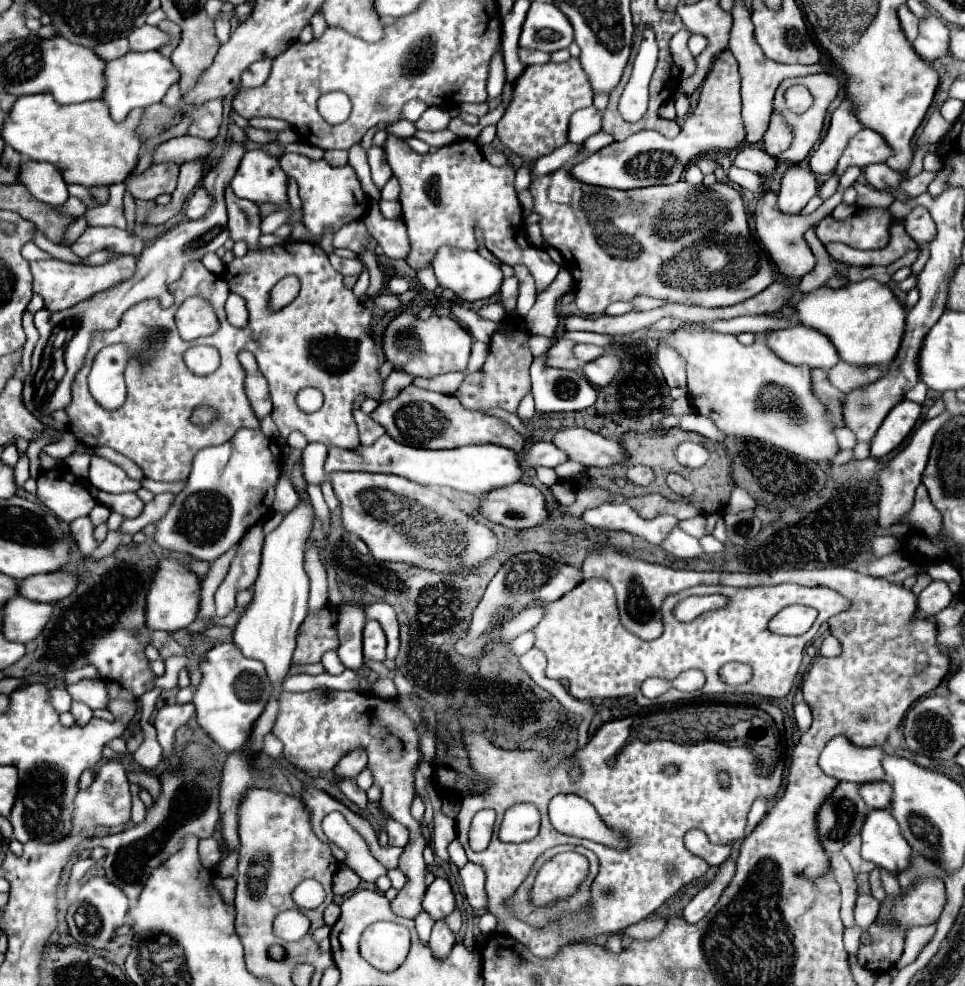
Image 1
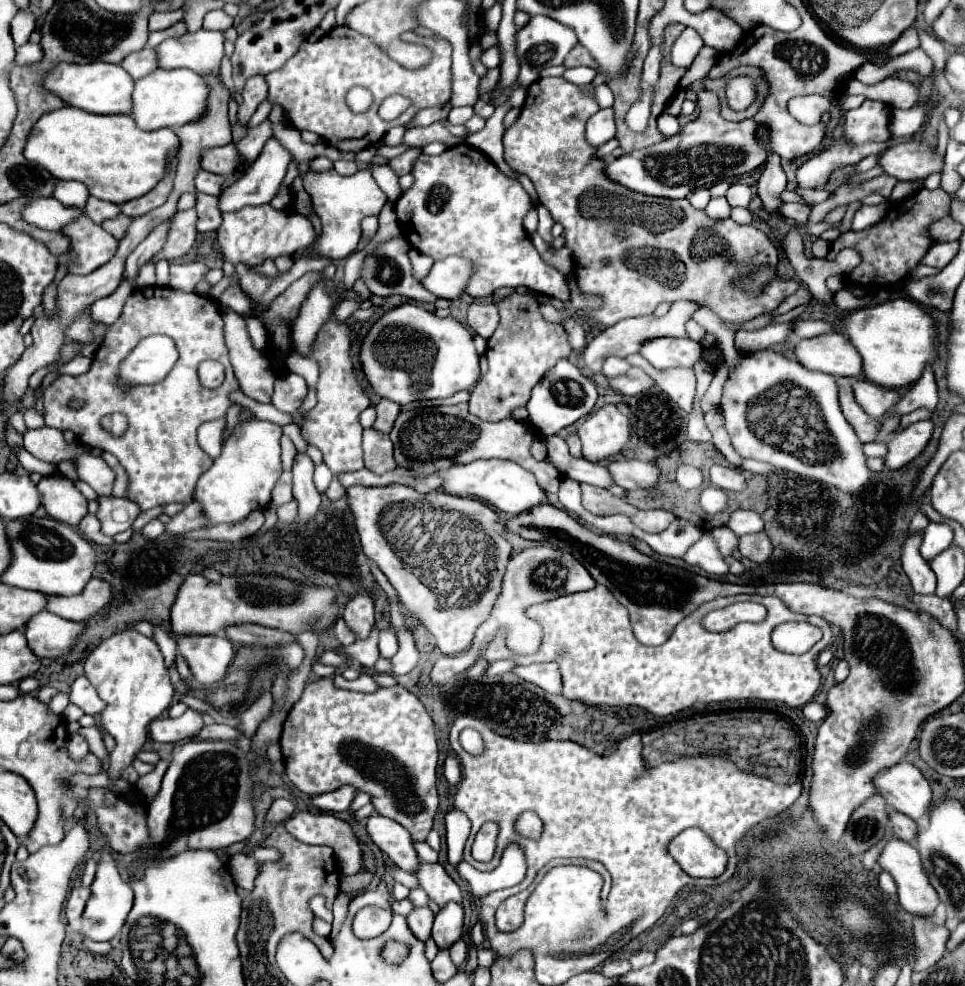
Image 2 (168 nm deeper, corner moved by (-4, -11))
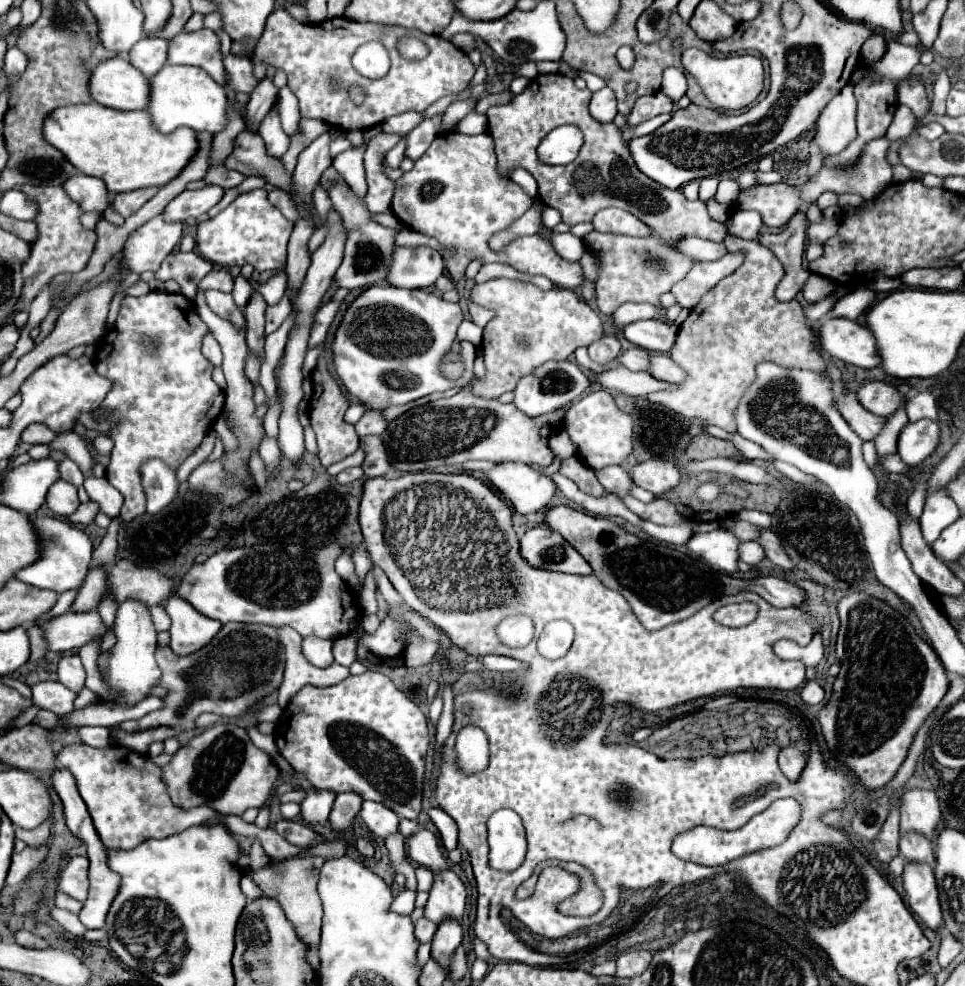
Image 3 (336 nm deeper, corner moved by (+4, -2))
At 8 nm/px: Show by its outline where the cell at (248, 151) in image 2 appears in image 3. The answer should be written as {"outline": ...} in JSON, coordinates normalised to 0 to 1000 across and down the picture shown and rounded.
{"outline":[[[279,79],[270,81],[266,89],[260,93],[260,101],[254,108],[254,126],[258,134],[266,134],[270,122],[277,118],[277,114],[283,110],[287,101],[287,89]]]}

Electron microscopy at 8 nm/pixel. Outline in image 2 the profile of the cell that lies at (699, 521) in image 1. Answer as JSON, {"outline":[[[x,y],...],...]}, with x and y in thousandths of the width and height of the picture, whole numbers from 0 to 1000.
{"outline":[[[745,534],[745,537],[739,537],[735,541],[741,545],[745,557],[749,557],[751,565],[760,563],[760,559],[766,555],[766,545],[755,534]]]}

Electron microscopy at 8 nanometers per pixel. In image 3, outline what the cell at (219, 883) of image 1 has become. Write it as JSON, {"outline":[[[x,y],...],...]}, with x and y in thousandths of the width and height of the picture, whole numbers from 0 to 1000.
{"outline":[[[297,870],[291,874],[279,874],[273,880],[268,880],[266,884],[258,884],[258,888],[262,890],[262,895],[273,903],[275,909],[285,911],[291,921],[295,923],[297,931],[306,937],[308,949],[320,957],[320,968],[318,974],[322,976],[322,980],[328,984],[331,982],[331,970],[328,970],[328,959],[331,959],[331,947],[333,947],[333,913],[328,907],[328,890],[331,890],[331,882],[335,878],[335,870]]]}

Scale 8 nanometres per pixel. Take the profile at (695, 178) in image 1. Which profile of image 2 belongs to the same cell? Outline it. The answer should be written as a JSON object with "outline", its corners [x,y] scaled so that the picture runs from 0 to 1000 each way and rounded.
{"outline":[[[733,190],[722,192],[720,196],[714,198],[714,204],[716,204],[716,208],[718,208],[720,212],[731,212],[733,206],[735,206],[735,202],[737,202],[737,198],[735,198],[735,192],[733,192]]]}

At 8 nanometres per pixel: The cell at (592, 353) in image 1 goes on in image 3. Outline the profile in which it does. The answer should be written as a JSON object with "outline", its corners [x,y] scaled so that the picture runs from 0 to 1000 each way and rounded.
{"outline":[[[652,353],[652,355],[644,355],[639,365],[644,371],[656,377],[664,377],[664,375],[670,375],[673,371],[673,357],[666,353]]]}

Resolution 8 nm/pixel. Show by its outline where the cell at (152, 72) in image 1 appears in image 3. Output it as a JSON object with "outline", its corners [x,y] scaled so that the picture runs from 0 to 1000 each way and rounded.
{"outline":[[[171,65],[156,81],[154,81],[154,103],[152,114],[156,118],[159,128],[175,136],[185,128],[196,128],[202,134],[219,134],[225,136],[233,130],[233,110],[235,95],[233,87],[227,87],[212,71],[202,67],[177,67]]]}

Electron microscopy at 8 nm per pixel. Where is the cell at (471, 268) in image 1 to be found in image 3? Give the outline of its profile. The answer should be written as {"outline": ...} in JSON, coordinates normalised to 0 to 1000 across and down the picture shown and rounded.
{"outline":[[[411,252],[401,286],[411,292],[445,292],[459,278],[459,262],[449,252]]]}

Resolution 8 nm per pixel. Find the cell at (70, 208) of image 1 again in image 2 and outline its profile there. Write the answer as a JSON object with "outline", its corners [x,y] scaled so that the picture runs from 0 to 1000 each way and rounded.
{"outline":[[[57,200],[51,202],[32,202],[26,212],[22,214],[24,222],[40,232],[47,234],[63,234],[65,228],[74,226],[78,222],[78,218],[82,218],[82,212],[74,212],[74,210],[65,210],[61,204],[57,204]]]}

